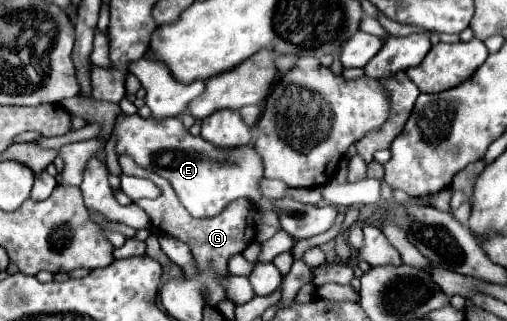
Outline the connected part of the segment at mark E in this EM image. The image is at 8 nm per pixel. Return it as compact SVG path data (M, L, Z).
M118 114L114 122L116 156L130 156L138 166L166 178L176 190L180 202L194 218L210 218L224 210L226 204L238 198L258 202L258 182L262 180L262 160L254 146L242 150L218 150L200 136L192 136L180 118L140 118L138 114Z

